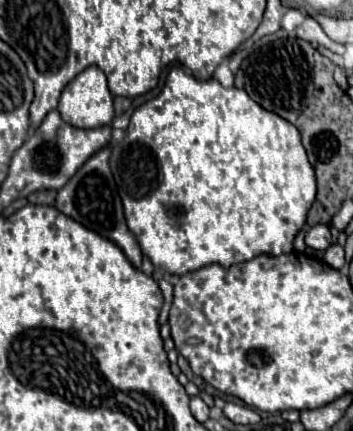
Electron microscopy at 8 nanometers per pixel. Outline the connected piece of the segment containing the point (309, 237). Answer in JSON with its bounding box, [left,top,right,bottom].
[306,224,330,250]

